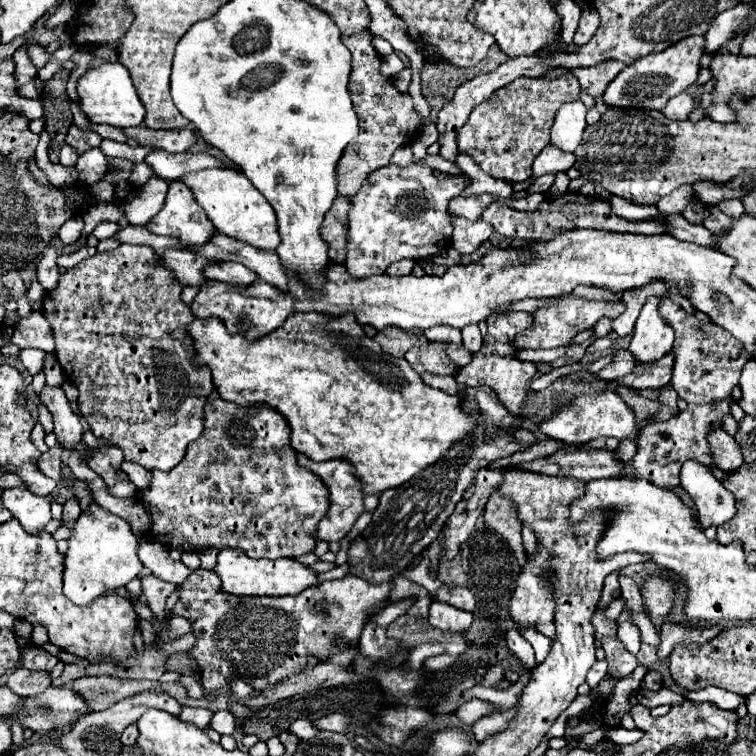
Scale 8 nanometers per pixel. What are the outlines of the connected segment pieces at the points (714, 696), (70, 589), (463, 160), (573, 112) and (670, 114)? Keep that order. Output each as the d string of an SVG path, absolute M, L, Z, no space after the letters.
M703 688L699 692L685 692L683 694L687 700L691 700L693 704L701 704L701 702L709 702L721 710L731 710L735 712L739 704L745 702L743 696L739 694L731 694L731 692L725 692L725 690L719 690L719 688Z
M97 502L89 504L89 508L81 512L71 528L69 550L65 552L63 562L63 594L71 602L87 606L103 592L125 586L143 568L141 560L137 558L137 544L137 536L123 518L107 512Z
M461 154L455 164L467 172L467 175L471 178L471 184L461 193L463 197L469 197L472 195L480 194L493 194L493 196L499 196L499 198L511 198L513 196L513 184L511 182L503 182L503 180L497 180L489 174L485 174L469 154Z
M581 100L563 104L563 108L555 116L555 124L551 128L551 144L565 150L575 152L581 144L585 130L585 106Z
M681 92L679 96L673 96L667 102L667 106L663 108L663 114L671 120L685 120L691 110L693 110L693 96L687 92Z

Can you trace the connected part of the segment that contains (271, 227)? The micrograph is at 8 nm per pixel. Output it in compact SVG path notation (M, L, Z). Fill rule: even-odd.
M209 168L185 174L179 178L179 182L185 182L187 188L191 188L197 204L203 206L207 218L211 220L211 224L215 224L217 232L247 242L261 250L275 250L279 246L277 220L273 208L241 172L235 172L231 168Z

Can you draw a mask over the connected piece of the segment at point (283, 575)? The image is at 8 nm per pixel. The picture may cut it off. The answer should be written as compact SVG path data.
M231 548L219 552L213 570L221 578L221 590L235 596L287 596L287 594L303 592L305 588L317 582L317 574L293 558L253 560L245 556L243 550L231 550Z

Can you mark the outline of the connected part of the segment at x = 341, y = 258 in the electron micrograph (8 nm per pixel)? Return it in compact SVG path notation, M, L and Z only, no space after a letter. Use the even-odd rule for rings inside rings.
M337 196L335 204L329 208L325 220L323 220L323 240L327 240L329 244L329 256L331 262L335 264L343 264L345 262L345 234L347 234L347 212L349 212L351 202L347 200L347 196Z

